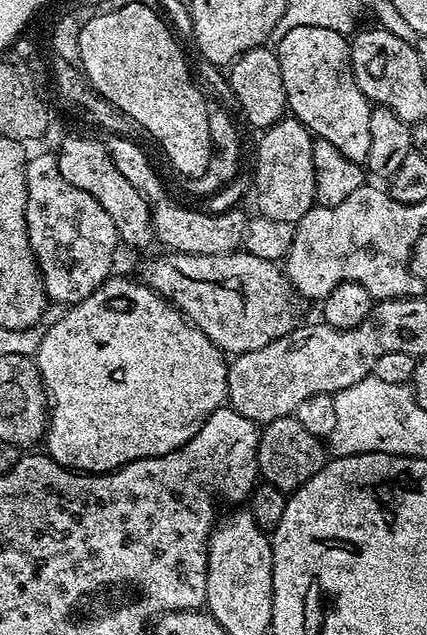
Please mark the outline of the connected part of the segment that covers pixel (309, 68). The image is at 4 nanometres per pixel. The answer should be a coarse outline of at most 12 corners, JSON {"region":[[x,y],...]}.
{"region":[[297,26],[277,41],[290,115],[366,161],[373,105],[348,37]]}

